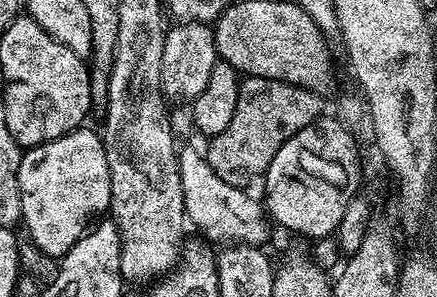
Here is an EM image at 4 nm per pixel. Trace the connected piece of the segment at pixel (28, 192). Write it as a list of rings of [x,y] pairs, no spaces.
[[[79,129],[29,148],[20,161],[22,223],[30,234],[29,242],[55,257],[67,255],[91,224],[107,214],[110,205],[110,170],[102,136],[97,130],[86,130]]]

